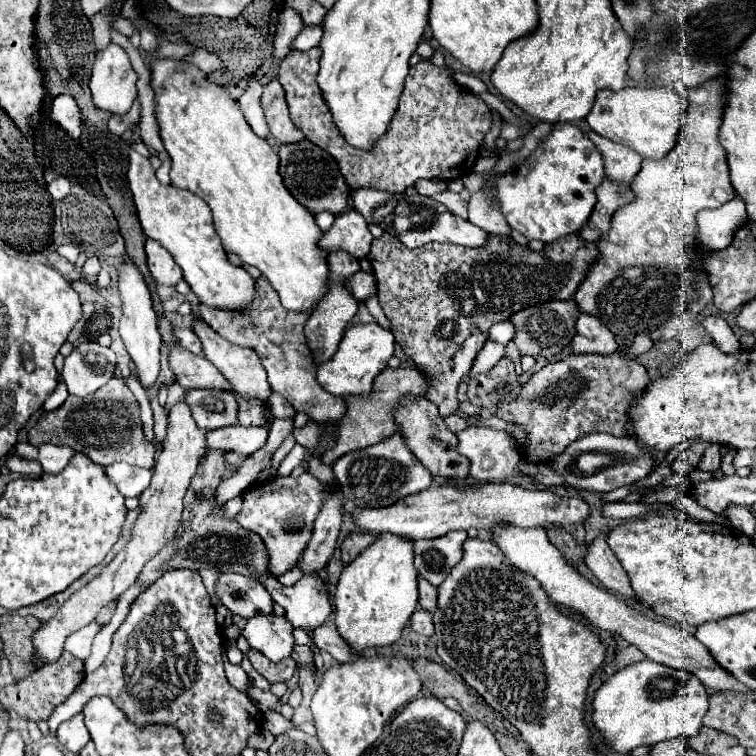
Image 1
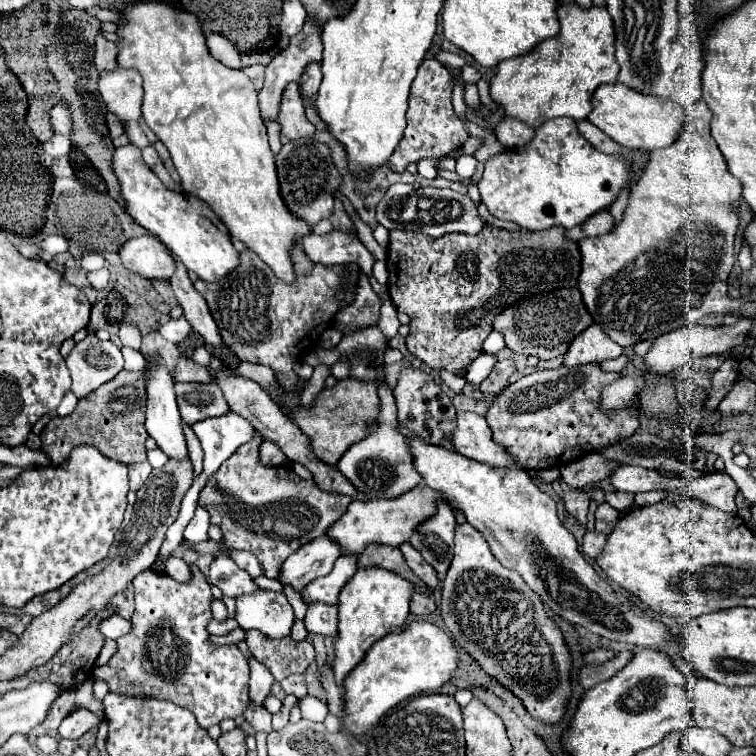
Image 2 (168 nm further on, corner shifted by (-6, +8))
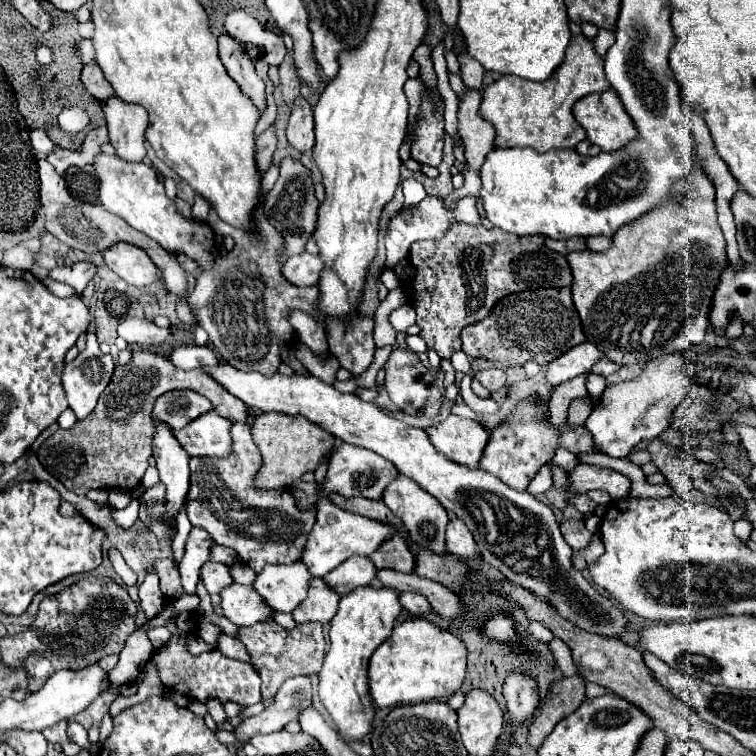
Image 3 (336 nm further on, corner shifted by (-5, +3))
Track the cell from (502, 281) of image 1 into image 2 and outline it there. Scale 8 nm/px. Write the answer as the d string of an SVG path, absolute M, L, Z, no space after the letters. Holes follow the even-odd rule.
M484 225L482 231L478 235L466 235L466 233L450 233L450 235L442 235L438 239L422 235L420 231L392 231L390 233L390 245L388 245L388 293L392 303L396 305L396 309L400 313L406 313L412 323L410 323L410 335L406 337L406 345L410 349L412 355L420 357L428 367L432 367L434 371L438 371L440 367L446 367L448 371L456 373L458 369L466 367L474 357L480 355L480 347L482 341L490 335L492 327L490 323L494 321L494 317L506 309L506 305L516 303L518 299L526 297L526 295L536 295L542 291L556 291L562 287L576 287L576 279L580 275L580 251L578 251L578 243L564 239L564 227L552 227L552 229L544 229L544 231L508 231L508 229L498 229L498 227L490 227Z

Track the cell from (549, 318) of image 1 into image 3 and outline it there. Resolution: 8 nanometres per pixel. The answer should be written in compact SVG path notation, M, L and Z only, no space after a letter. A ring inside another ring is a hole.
M543 288L505 296L483 322L467 326L461 340L463 352L471 358L487 358L507 366L523 366L527 360L535 360L543 366L585 342L585 334L571 300L571 288Z

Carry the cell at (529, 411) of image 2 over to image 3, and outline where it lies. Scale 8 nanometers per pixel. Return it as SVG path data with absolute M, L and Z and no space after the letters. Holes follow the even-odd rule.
M519 400L517 414L505 418L491 430L487 448L481 458L481 468L489 474L495 474L515 490L527 490L531 478L539 472L541 466L551 462L557 448L565 448L575 456L597 454L597 448L593 448L593 438L585 426L571 426L569 422L553 426L549 414L545 416L545 412L539 412L539 408L533 410L529 400Z

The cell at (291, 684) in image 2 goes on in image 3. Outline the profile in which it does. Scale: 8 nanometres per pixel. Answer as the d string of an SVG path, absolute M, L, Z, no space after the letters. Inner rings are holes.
M307 676L289 678L283 682L275 696L275 704L271 704L265 712L245 718L235 728L235 746L241 750L253 736L269 734L281 730L289 720L297 718L301 708L311 706L311 680Z

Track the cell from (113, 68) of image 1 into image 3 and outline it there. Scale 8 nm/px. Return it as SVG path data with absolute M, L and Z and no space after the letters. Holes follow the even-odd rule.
M119 96L103 100L103 112L111 136L111 144L127 162L141 162L145 150L145 128L149 114L137 104L125 104Z

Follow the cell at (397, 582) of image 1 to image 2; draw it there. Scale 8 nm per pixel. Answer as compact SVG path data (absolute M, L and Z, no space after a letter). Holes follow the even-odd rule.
M378 567L360 569L346 583L338 599L338 635L334 643L334 661L332 661L334 681L340 689L348 673L364 659L366 651L378 639L388 635L392 629L398 629L406 623L412 593L414 589L410 587L410 583L406 583L406 579L390 575L390 571L378 571Z

